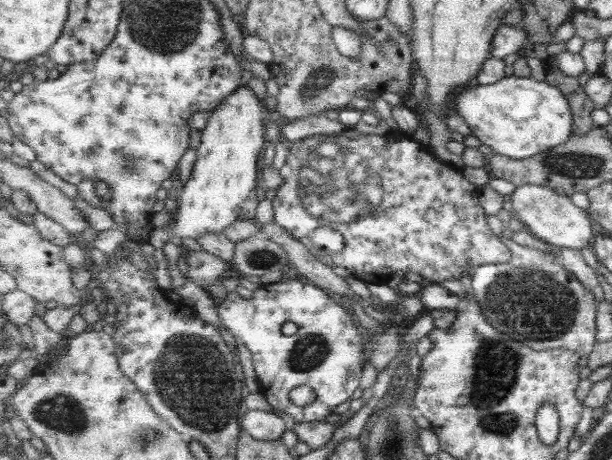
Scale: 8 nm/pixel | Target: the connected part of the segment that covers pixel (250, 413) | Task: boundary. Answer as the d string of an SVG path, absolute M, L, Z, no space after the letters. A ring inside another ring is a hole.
M247 410L242 417L241 427L257 440L272 441L285 435L287 424L278 414L265 410Z

